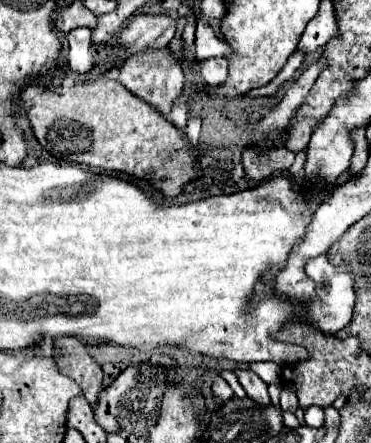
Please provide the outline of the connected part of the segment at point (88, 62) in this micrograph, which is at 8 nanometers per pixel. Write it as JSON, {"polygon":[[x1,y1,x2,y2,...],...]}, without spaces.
{"polygon":[[77,27,67,35,69,67,77,73,87,73,95,67,95,47,91,41,91,29]]}

